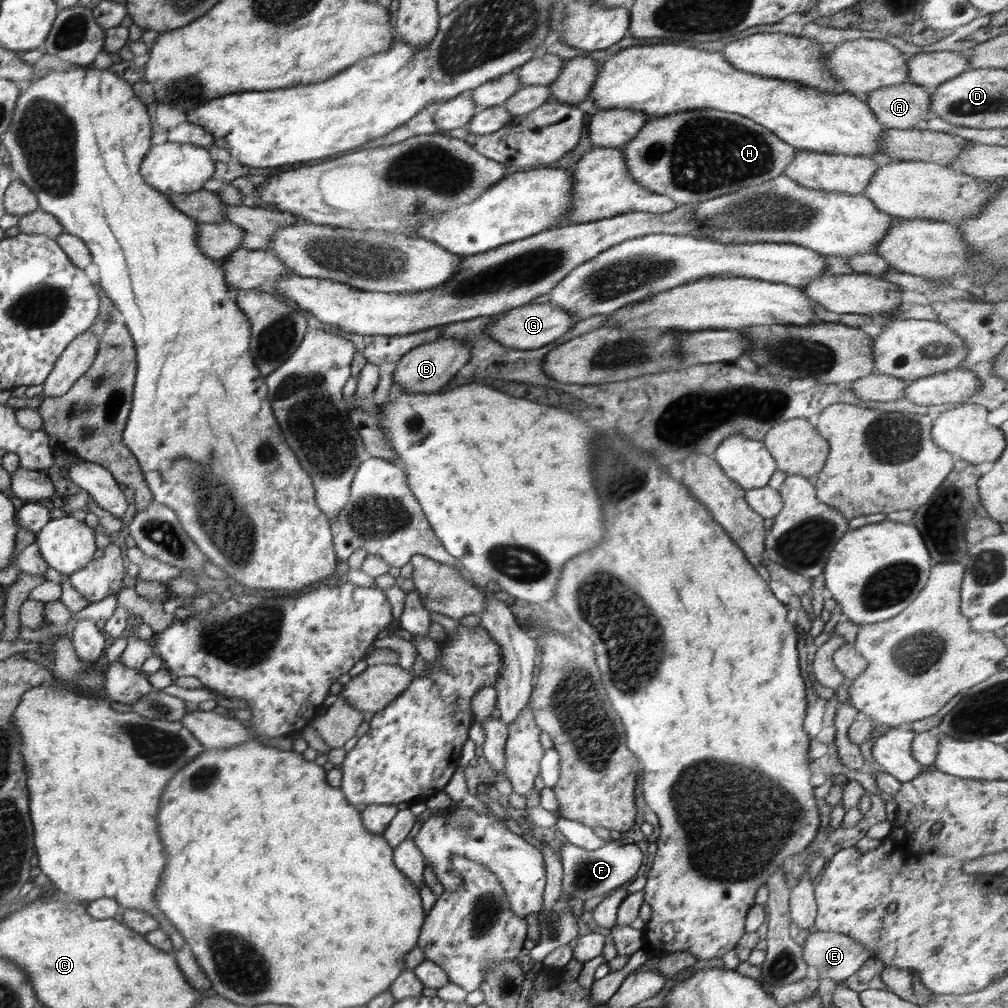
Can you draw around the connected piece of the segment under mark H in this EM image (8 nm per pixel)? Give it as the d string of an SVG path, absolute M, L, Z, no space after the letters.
M714 108L676 112L648 121L622 148L626 156L626 168L634 182L650 192L670 196L678 205L714 199L726 192L774 179L786 170L786 165L794 159L797 151L794 146L781 141L775 133L754 120Z

